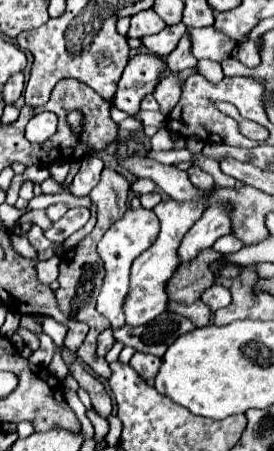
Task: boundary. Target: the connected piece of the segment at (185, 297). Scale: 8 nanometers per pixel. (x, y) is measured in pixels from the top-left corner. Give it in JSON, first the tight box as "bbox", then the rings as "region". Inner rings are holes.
{"bbox":[167,249,221,303],"region":[[[213,249],[201,251],[193,261],[179,265],[177,273],[171,277],[167,285],[167,297],[173,303],[195,303],[205,289],[213,285],[213,275],[207,271],[209,263],[221,259]]]}

